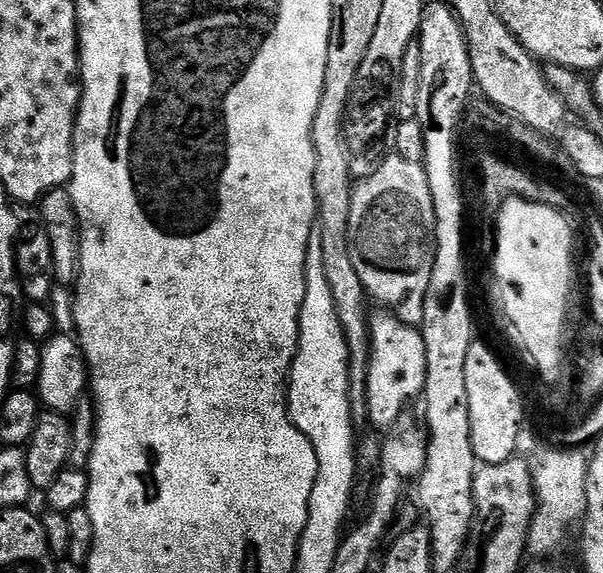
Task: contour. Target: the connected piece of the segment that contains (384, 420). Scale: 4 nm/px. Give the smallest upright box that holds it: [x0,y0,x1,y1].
[367,312,427,430]

